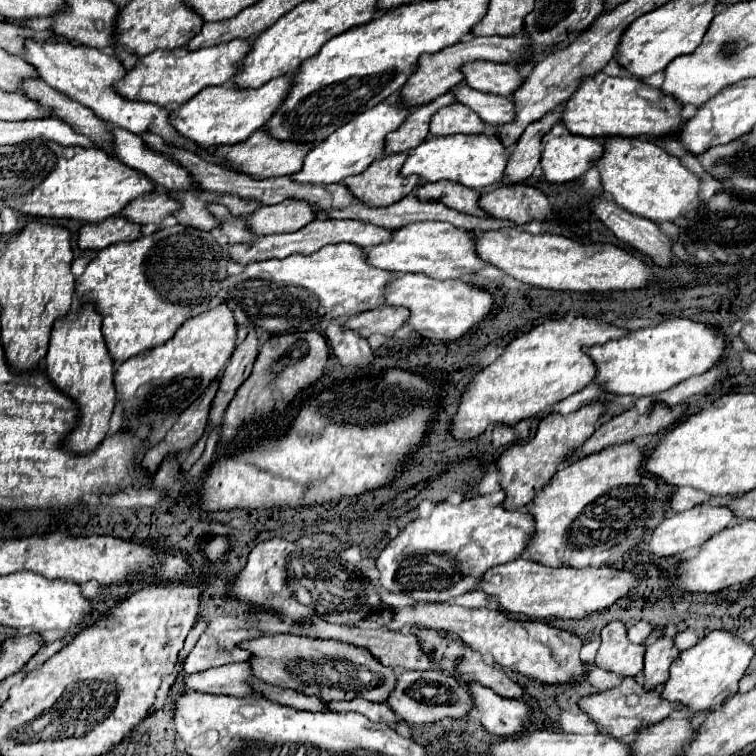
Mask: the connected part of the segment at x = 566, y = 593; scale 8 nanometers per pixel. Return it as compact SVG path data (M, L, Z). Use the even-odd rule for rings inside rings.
M517 558L513 562L487 570L477 590L485 592L487 596L497 596L501 612L523 614L529 618L583 618L611 606L617 598L627 596L635 586L635 576L625 570L615 570L607 566L581 570L565 566L547 568L529 558Z

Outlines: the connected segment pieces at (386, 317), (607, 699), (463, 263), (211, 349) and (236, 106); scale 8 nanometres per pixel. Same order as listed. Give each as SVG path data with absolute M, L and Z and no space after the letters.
M379 306L375 310L367 310L357 316L351 316L347 322L343 322L343 328L355 330L363 338L369 338L371 334L393 336L395 330L407 322L407 316L409 312L405 308Z
M625 678L619 686L615 686L611 690L605 690L605 692L599 692L599 694L591 694L591 696L583 696L583 698L579 698L577 704L579 704L581 712L587 714L591 718L591 722L601 732L611 734L611 736L617 736L617 740L625 740L627 736L635 734L639 728L653 726L653 724L665 720L671 712L683 710L681 704L661 700L659 690L645 692L643 686L637 684L635 678Z
M415 222L393 230L391 240L373 248L365 248L367 262L375 268L405 274L427 274L431 278L447 280L477 272L485 262L475 254L473 236L467 230L455 228L447 222Z
M219 304L193 320L185 320L173 340L123 362L115 372L117 400L123 404L123 428L135 430L141 424L153 428L157 422L179 416L223 372L235 350L235 340L237 324L233 312Z
M281 76L255 90L239 90L233 84L205 88L197 96L193 96L189 102L173 110L169 122L177 130L177 134L181 134L183 138L191 140L193 144L205 150L221 146L221 144L243 142L255 130L259 130L265 124L265 120L269 120L269 116L273 116L273 112L279 108L281 100L285 100L285 94L289 92L291 78L293 76Z

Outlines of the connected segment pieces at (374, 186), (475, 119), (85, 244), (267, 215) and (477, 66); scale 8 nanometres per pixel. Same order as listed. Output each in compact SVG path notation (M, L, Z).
M407 154L385 156L373 162L363 174L349 176L341 180L341 184L349 188L349 192L369 208L391 206L405 198L419 182L417 176L405 178L399 174L405 158Z
M449 104L433 114L429 134L481 134L485 130L483 120L463 104Z
M107 218L99 224L83 224L79 230L81 250L103 250L117 242L133 242L141 238L141 226L129 224L125 218Z
M285 200L275 206L261 206L249 214L249 228L253 228L257 236L285 234L307 226L311 220L315 220L313 204L301 200Z
M477 60L461 66L461 72L465 76L467 86L499 96L511 96L515 88L519 88L523 82L519 70L507 62L503 64L503 62Z

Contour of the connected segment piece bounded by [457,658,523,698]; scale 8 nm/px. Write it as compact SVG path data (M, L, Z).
M463 658L459 660L457 672L461 674L463 680L475 680L483 684L485 688L491 688L495 694L503 698L521 698L523 690L517 682L513 682L501 666L491 664L485 658Z

